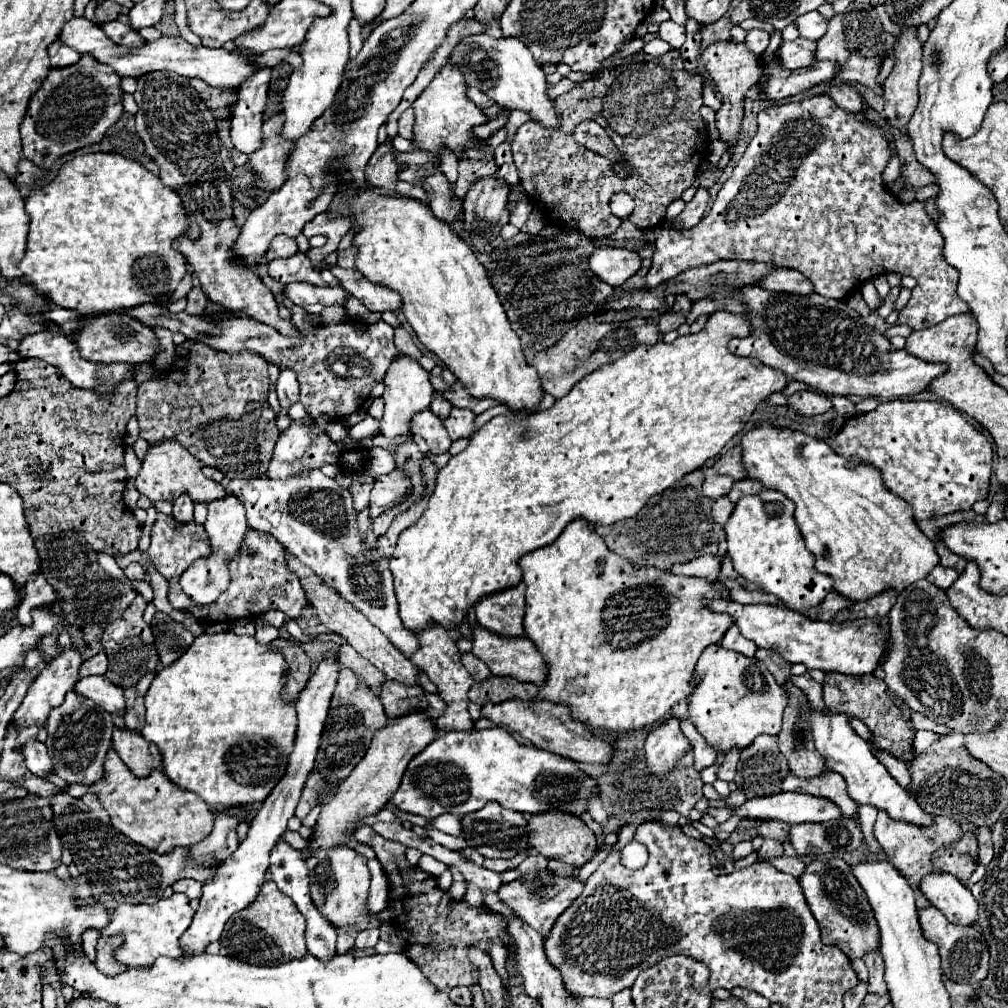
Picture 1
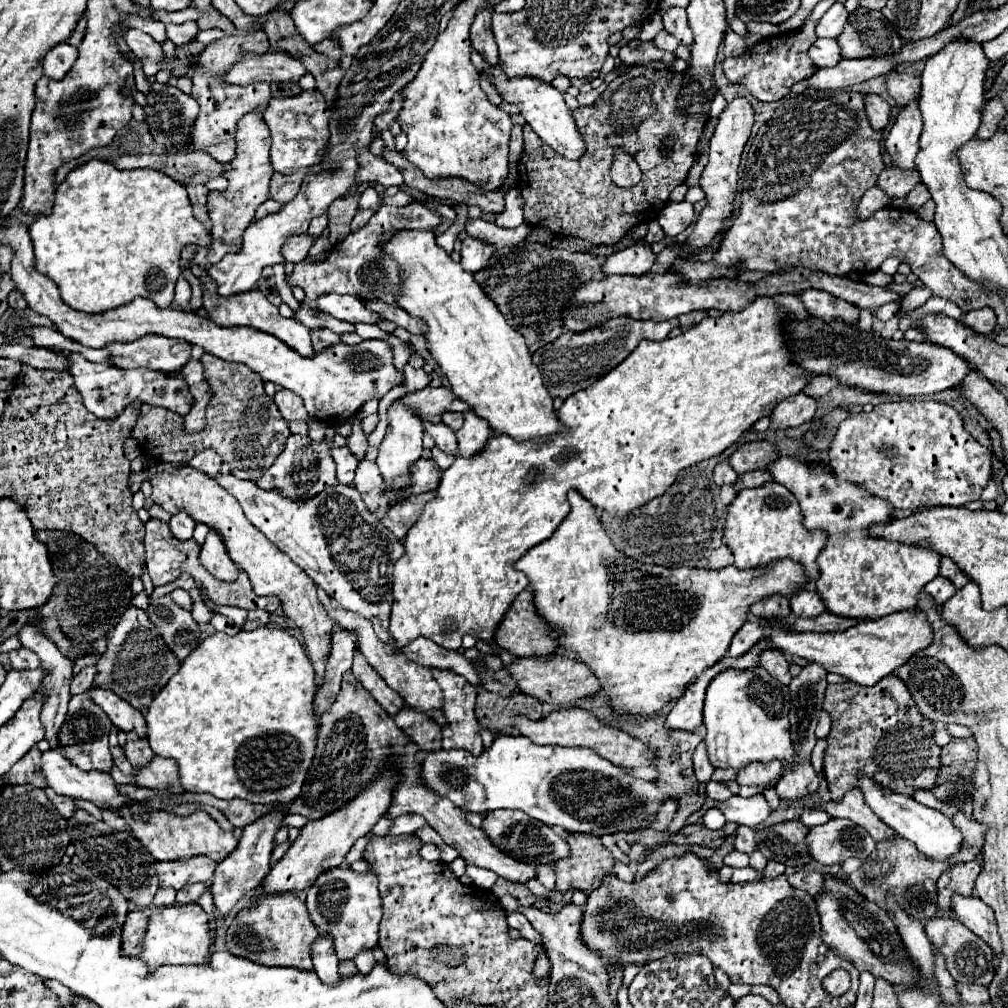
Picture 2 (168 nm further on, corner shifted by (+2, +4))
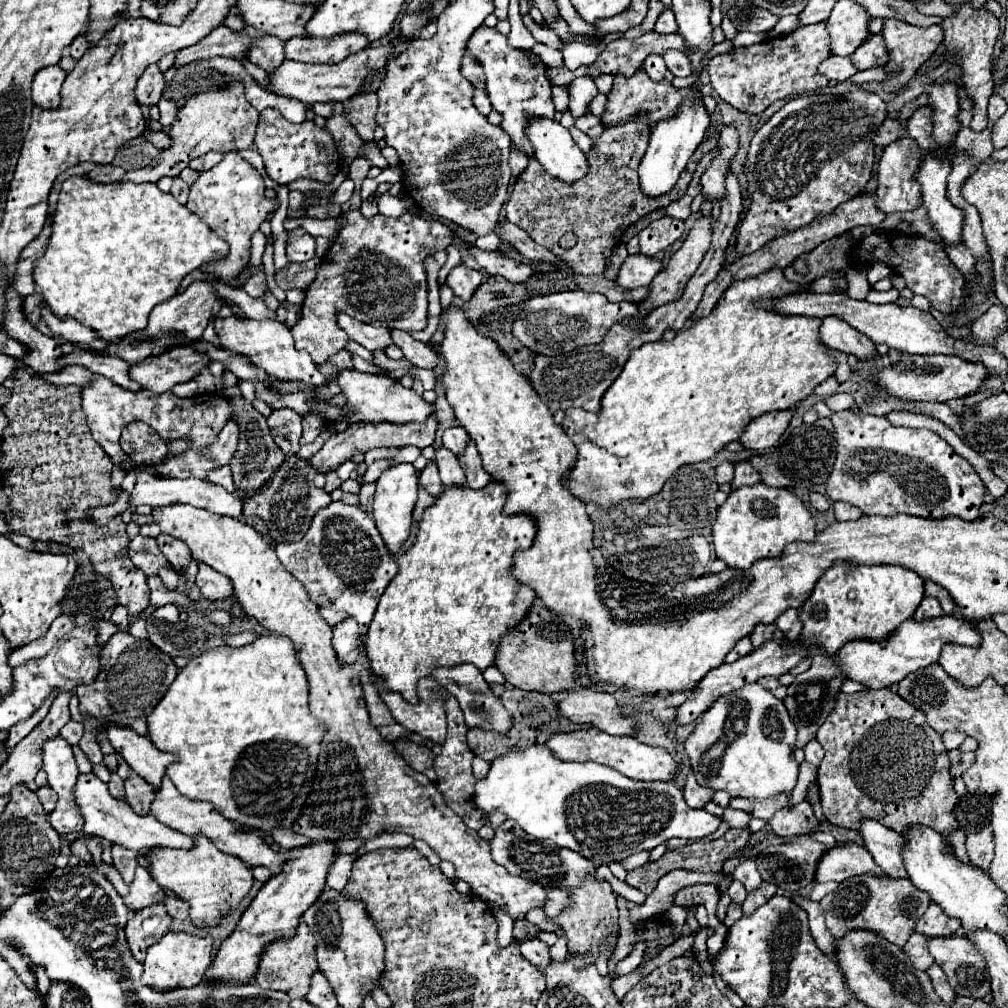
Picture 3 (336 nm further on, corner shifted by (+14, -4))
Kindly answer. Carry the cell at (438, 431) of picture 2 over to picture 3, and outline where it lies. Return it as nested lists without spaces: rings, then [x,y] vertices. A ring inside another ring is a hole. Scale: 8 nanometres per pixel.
[[[445,447],[437,449],[435,463],[439,467],[439,475],[445,485],[463,485],[465,483],[465,473],[461,471],[457,457],[451,451],[445,451]]]

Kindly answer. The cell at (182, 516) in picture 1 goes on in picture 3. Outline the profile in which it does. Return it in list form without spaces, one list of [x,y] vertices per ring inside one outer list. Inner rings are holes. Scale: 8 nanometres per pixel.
[[[161,533],[157,537],[157,545],[159,545],[161,553],[167,557],[167,561],[173,565],[173,569],[177,573],[183,573],[187,563],[189,563],[189,559],[191,559],[189,547],[181,539],[175,539],[175,537],[165,535],[165,533]]]

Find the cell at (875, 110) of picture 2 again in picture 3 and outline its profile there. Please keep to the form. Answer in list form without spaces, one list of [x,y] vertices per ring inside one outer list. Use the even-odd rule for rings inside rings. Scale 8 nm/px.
[[[885,117],[881,127],[873,135],[873,143],[885,147],[885,145],[889,145],[895,139],[901,139],[901,137],[905,137],[905,131],[899,127],[899,123],[895,119],[891,119],[891,117]]]

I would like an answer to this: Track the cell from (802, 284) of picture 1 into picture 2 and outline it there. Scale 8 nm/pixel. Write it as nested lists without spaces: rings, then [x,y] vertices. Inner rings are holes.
[[[809,289],[809,291],[803,291],[799,295],[799,299],[803,301],[803,305],[807,307],[807,311],[811,315],[825,319],[825,323],[835,323],[837,319],[841,319],[843,323],[855,325],[859,321],[859,309],[857,307],[853,307],[851,303],[845,303],[843,299],[829,295],[827,291]]]

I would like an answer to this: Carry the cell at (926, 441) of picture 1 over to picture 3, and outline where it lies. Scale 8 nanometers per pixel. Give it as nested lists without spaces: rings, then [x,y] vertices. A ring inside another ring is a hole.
[[[823,402],[815,403],[819,417],[833,421],[837,459],[827,479],[827,497],[859,507],[865,515],[915,515],[915,517],[961,517],[973,521],[983,503],[985,485],[975,467],[957,455],[953,447],[929,429],[895,427],[885,417],[855,415],[853,411],[831,413]]]

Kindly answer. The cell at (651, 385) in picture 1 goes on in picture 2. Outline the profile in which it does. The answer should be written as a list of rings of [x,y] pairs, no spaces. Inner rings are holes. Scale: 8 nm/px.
[[[757,299],[755,303],[747,305],[747,309],[743,309],[743,311],[727,311],[721,317],[707,317],[701,323],[697,323],[695,327],[691,327],[689,331],[681,333],[679,337],[673,337],[673,339],[667,337],[663,341],[641,341],[639,347],[621,365],[617,365],[611,373],[605,375],[605,379],[599,379],[587,391],[579,391],[579,393],[571,395],[569,399],[565,399],[563,407],[557,411],[559,421],[567,425],[565,433],[543,439],[541,443],[531,443],[531,441],[519,443],[507,435],[495,435],[493,433],[489,439],[489,445],[481,451],[481,455],[475,455],[471,459],[461,459],[461,457],[455,459],[455,463],[443,471],[441,485],[437,489],[437,497],[425,505],[423,515],[407,533],[407,537],[403,541],[405,543],[405,555],[395,563],[395,575],[393,575],[395,577],[393,579],[393,599],[395,601],[393,601],[393,609],[391,609],[389,635],[395,641],[397,649],[407,647],[417,637],[429,637],[439,647],[457,651],[461,647],[461,637],[465,633],[473,633],[477,639],[491,643],[495,637],[495,631],[497,631],[497,623],[501,623],[501,619],[505,617],[509,603],[513,603],[513,599],[529,585],[529,579],[513,567],[515,561],[519,557],[523,557],[531,547],[535,547],[541,541],[545,541],[547,537],[551,537],[553,531],[559,527],[559,523],[567,517],[567,513],[569,513],[567,491],[569,489],[577,489],[577,491],[585,493],[587,501],[591,501],[599,509],[605,509],[611,515],[619,515],[619,517],[627,515],[635,507],[641,507],[647,501],[663,495],[667,491],[667,487],[673,485],[673,481],[681,469],[691,467],[703,459],[721,455],[727,447],[731,447],[741,437],[743,431],[751,429],[761,417],[771,415],[771,411],[777,407],[779,401],[801,393],[803,387],[813,377],[813,373],[805,371],[803,367],[799,367],[795,363],[795,359],[791,359],[793,353],[787,349],[785,335],[781,335],[781,319],[785,319],[785,315],[789,315],[789,313],[785,309],[781,309],[773,299]],[[529,471],[541,471],[541,473],[537,473],[537,481],[533,485],[525,485],[525,477]]]

